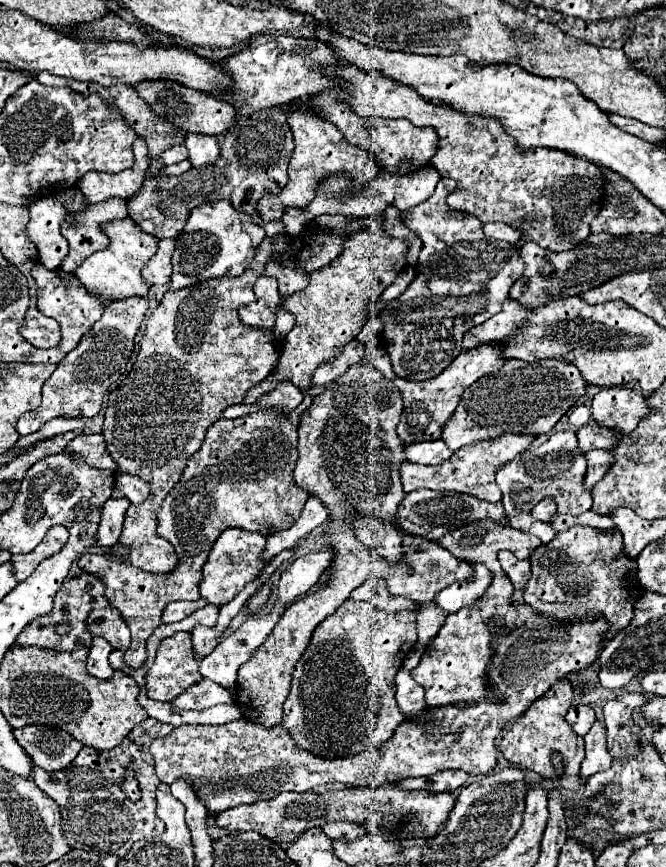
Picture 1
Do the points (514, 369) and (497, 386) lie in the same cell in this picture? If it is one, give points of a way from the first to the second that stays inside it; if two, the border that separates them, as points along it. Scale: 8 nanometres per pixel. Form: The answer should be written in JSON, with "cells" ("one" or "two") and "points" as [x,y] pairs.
{"cells":"one","points":[[508,378]]}

